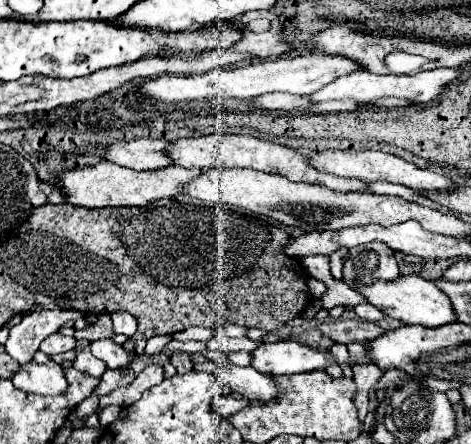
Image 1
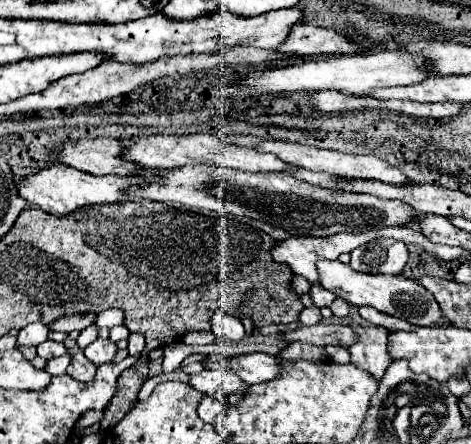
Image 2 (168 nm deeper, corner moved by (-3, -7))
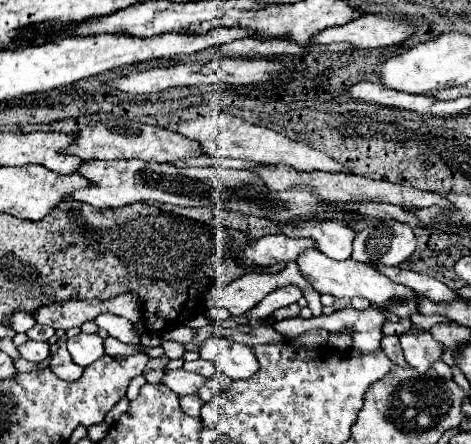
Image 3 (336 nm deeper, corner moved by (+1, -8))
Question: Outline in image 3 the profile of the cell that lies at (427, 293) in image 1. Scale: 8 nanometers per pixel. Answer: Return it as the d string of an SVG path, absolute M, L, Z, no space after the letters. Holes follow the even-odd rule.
M307 248L299 254L297 258L297 266L299 272L305 280L311 282L311 286L319 292L319 294L331 294L335 298L367 298L371 304L385 304L389 308L389 312L397 314L399 318L409 318L411 314L415 314L415 292L409 290L407 286L395 284L393 280L389 280L387 276L379 274L371 264L363 264L363 262L355 262L353 258L347 258L343 262L339 260L331 260L327 256L323 256L319 250L315 248Z

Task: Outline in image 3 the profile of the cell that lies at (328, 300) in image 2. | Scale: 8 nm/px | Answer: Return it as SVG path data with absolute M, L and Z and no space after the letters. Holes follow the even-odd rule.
M287 262L285 268L283 268L281 272L277 272L277 274L247 272L247 274L241 276L239 280L233 280L233 282L223 284L223 286L221 286L219 282L215 282L215 284L211 284L211 288L209 288L201 298L203 298L203 302L205 302L209 308L219 306L219 308L229 310L233 316L243 316L247 310L251 310L253 306L257 306L267 294L271 294L273 290L283 288L283 286L297 286L297 288L303 292L303 298L309 302L309 308L311 308L313 316L321 316L321 314L323 314L323 312L321 312L323 306L321 306L321 302L319 302L319 292L315 292L315 288L311 288L311 284L299 274L299 268L297 268L295 262Z

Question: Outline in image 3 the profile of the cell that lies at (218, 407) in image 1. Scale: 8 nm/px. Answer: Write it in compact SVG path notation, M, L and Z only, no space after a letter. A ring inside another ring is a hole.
M181 396L179 402L181 402L181 410L183 410L185 414L195 416L195 418L199 416L199 408L203 406L203 400L201 400L199 396Z

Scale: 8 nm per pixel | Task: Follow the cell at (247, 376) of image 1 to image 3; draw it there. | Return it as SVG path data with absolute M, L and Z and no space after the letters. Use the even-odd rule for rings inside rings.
M183 368L179 370L165 370L165 376L163 376L163 384L173 390L175 394L179 396L185 396L185 394L197 394L197 390L205 384L207 378L203 376L197 376L193 372L187 372Z

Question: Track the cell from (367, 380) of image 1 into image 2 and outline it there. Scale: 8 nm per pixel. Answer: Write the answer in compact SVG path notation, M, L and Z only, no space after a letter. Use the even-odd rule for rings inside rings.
M353 325L359 331L359 343L349 347L351 363L367 371L377 381L383 379L387 367L392 362L387 351L388 331L375 325Z

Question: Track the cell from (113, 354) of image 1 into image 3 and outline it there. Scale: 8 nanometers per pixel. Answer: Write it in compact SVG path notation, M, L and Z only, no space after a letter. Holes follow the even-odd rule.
M77 334L67 340L67 350L77 366L93 364L97 358L101 358L103 352L103 340L97 334Z

